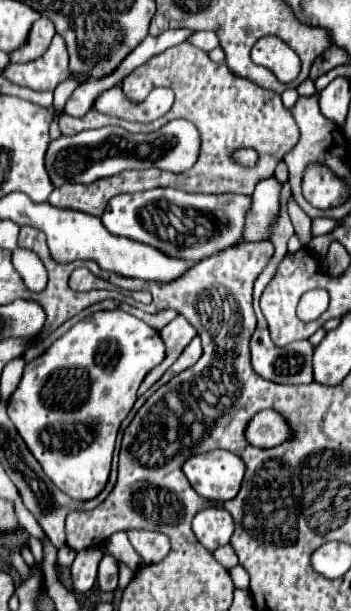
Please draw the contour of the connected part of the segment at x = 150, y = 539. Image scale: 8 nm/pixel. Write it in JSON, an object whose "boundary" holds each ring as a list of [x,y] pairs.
{"boundary":[[[129,530],[129,542],[133,544],[133,548],[143,556],[143,560],[147,564],[157,564],[161,562],[171,546],[169,546],[169,538],[161,532],[149,532],[149,530]]]}

